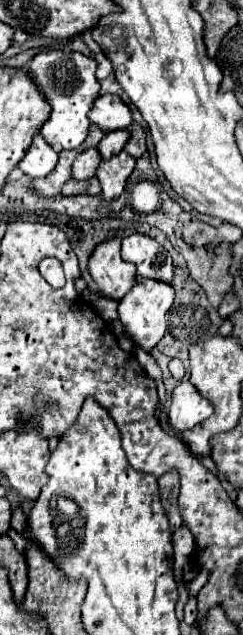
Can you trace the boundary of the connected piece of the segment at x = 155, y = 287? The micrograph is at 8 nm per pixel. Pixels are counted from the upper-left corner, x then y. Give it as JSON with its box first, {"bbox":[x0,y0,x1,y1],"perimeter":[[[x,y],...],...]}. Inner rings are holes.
{"bbox":[119,277,173,353],"perimeter":[[[137,277],[131,291],[119,301],[119,319],[123,327],[129,331],[133,341],[145,349],[147,353],[161,341],[167,329],[167,311],[173,305],[173,287],[165,281],[151,281],[145,277]]]}

